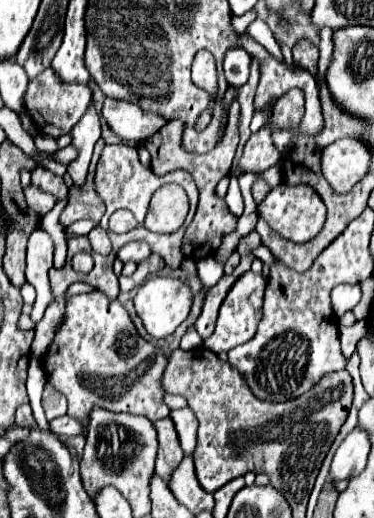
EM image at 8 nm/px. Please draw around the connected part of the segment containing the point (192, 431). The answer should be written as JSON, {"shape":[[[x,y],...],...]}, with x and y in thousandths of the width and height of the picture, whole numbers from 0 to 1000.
{"shape":[[[505,786],[457,793],[452,805],[463,809],[468,828],[479,836],[484,867],[495,871],[495,878],[511,878],[521,871],[521,859],[527,859],[527,805],[516,801],[516,793]]]}

